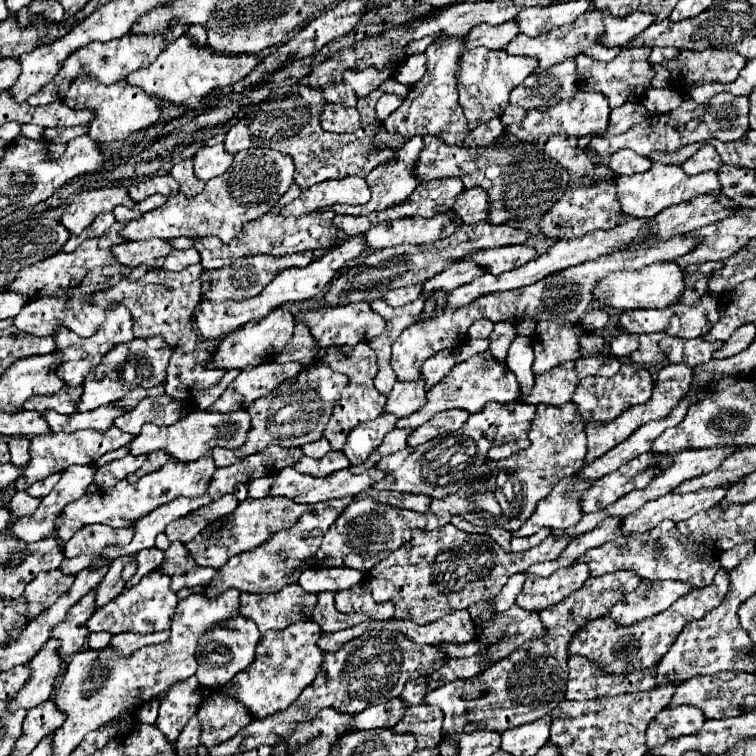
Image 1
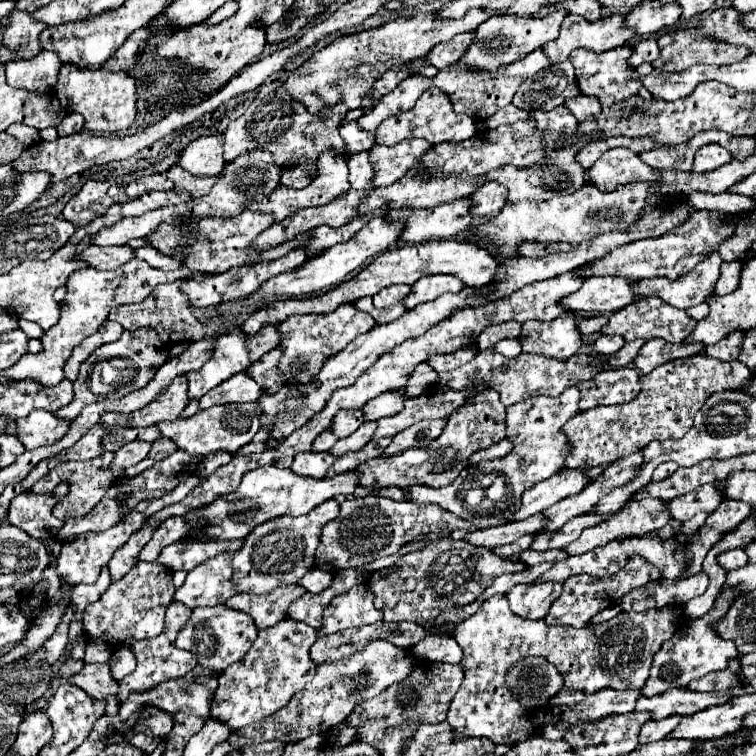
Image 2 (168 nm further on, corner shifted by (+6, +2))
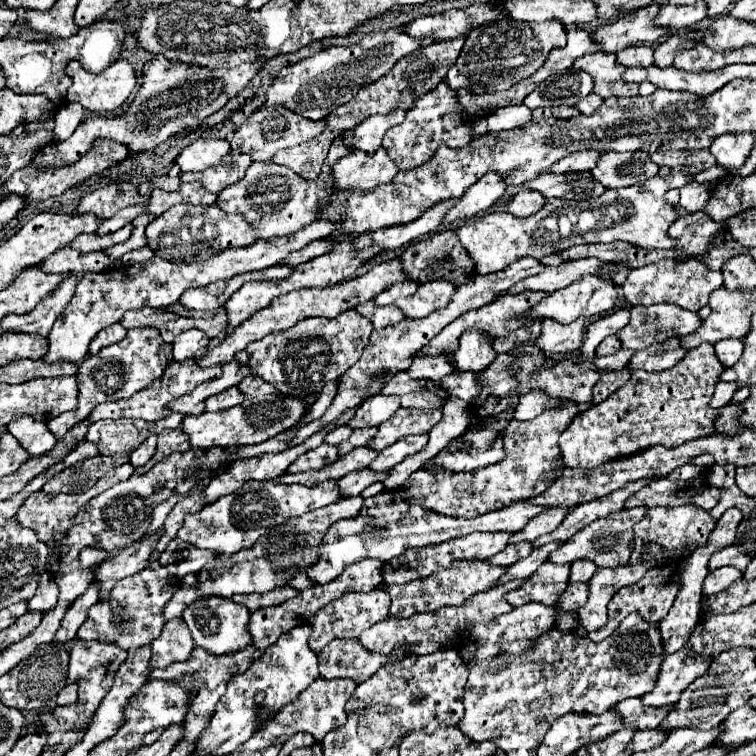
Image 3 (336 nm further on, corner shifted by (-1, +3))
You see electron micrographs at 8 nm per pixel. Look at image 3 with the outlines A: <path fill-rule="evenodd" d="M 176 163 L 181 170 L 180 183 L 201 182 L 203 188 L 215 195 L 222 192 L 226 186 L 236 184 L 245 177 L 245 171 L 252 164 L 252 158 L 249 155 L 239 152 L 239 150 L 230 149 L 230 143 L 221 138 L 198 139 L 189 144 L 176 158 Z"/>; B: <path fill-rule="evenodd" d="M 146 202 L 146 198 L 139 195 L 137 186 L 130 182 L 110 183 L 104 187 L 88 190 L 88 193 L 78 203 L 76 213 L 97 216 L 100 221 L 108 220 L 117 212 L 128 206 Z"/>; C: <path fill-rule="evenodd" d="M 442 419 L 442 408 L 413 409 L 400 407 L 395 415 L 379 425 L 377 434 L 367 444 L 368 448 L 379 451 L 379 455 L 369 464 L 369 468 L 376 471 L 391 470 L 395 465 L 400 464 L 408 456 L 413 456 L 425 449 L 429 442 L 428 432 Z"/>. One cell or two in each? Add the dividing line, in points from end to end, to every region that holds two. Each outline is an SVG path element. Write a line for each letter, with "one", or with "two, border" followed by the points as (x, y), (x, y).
A: two, border (230, 149), (213, 167), (208, 167), (198, 172), (182, 173)
B: one
C: two, border (427, 434), (405, 435), (379, 451)

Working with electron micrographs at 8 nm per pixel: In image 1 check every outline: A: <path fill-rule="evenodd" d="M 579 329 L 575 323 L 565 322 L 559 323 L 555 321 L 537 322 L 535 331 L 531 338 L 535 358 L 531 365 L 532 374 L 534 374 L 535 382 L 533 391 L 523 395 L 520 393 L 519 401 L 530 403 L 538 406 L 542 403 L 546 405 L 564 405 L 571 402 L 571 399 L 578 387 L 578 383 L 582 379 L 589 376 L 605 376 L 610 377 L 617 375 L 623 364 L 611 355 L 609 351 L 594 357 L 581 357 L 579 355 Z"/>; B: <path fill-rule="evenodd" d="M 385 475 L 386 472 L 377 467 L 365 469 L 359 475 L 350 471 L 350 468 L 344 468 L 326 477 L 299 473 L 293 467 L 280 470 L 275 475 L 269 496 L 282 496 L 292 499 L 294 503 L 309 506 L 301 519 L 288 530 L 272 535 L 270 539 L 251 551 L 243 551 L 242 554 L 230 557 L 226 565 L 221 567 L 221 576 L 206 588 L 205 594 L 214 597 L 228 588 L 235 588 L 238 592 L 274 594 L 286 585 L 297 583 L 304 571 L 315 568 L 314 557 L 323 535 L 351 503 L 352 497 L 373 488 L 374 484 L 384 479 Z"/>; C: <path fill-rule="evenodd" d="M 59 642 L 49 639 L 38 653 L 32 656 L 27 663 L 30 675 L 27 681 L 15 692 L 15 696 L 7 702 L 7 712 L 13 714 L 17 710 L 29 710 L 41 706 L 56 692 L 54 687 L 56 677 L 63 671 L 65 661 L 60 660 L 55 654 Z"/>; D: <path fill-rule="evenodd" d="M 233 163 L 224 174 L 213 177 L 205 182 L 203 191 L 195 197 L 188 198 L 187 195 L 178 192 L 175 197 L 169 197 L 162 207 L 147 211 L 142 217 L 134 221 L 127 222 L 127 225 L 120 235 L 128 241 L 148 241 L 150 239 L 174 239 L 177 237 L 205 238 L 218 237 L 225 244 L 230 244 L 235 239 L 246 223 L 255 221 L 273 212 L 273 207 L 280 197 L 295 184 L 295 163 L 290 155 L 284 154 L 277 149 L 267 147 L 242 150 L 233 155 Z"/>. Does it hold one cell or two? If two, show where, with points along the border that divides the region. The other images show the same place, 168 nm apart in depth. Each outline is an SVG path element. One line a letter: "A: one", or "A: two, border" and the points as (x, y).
A: two, border (580, 357), (552, 366), (536, 377)
B: two, border (351, 497), (346, 495), (329, 498), (309, 506)
C: one
D: one

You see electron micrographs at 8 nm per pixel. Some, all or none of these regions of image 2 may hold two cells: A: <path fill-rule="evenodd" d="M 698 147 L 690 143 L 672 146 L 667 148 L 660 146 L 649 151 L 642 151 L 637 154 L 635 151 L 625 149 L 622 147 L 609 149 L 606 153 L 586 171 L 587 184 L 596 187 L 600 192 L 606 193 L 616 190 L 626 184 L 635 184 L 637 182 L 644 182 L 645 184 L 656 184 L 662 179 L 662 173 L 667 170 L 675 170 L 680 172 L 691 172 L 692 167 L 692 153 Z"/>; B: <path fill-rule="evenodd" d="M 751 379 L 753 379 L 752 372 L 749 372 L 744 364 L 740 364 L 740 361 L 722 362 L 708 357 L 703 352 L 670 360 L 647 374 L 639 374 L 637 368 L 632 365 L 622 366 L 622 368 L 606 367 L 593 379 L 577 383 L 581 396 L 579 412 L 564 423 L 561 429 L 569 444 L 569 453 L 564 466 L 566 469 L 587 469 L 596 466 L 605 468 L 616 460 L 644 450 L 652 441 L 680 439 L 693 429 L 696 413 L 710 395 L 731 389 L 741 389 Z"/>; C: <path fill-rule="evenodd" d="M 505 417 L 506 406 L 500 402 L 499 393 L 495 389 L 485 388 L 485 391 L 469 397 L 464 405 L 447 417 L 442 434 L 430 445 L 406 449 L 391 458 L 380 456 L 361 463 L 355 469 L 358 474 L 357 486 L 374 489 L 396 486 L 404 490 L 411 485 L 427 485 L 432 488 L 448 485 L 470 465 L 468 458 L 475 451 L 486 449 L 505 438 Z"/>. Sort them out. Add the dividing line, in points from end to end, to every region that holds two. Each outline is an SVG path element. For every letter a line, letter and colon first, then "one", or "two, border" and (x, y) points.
A: two, border (639, 154), (647, 164), (658, 169), (661, 173)
B: two, border (639, 374), (639, 390), (628, 402), (594, 406), (579, 412)
C: one

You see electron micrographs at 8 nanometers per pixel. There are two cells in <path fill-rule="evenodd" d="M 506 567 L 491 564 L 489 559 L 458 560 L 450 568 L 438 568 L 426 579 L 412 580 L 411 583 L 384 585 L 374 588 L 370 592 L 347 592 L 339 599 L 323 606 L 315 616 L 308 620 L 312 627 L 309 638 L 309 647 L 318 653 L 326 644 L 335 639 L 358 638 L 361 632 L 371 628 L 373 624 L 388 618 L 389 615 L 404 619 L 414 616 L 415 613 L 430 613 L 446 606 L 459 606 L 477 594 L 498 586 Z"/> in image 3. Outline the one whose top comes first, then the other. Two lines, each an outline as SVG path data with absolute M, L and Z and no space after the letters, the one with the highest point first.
M489 559L484 560L458 560L450 568L438 568L426 579L412 580L411 583L397 585L384 585L384 590L391 597L389 615L404 619L414 616L415 613L430 613L446 606L459 606L477 594L498 586L499 579L503 577L506 567L491 564Z
M377 587L370 592L347 592L339 599L323 606L315 616L308 620L312 627L312 635L309 638L309 647L318 653L326 644L335 639L358 638L361 632L371 628L373 624L384 620L389 616L391 597L387 595L384 587Z

